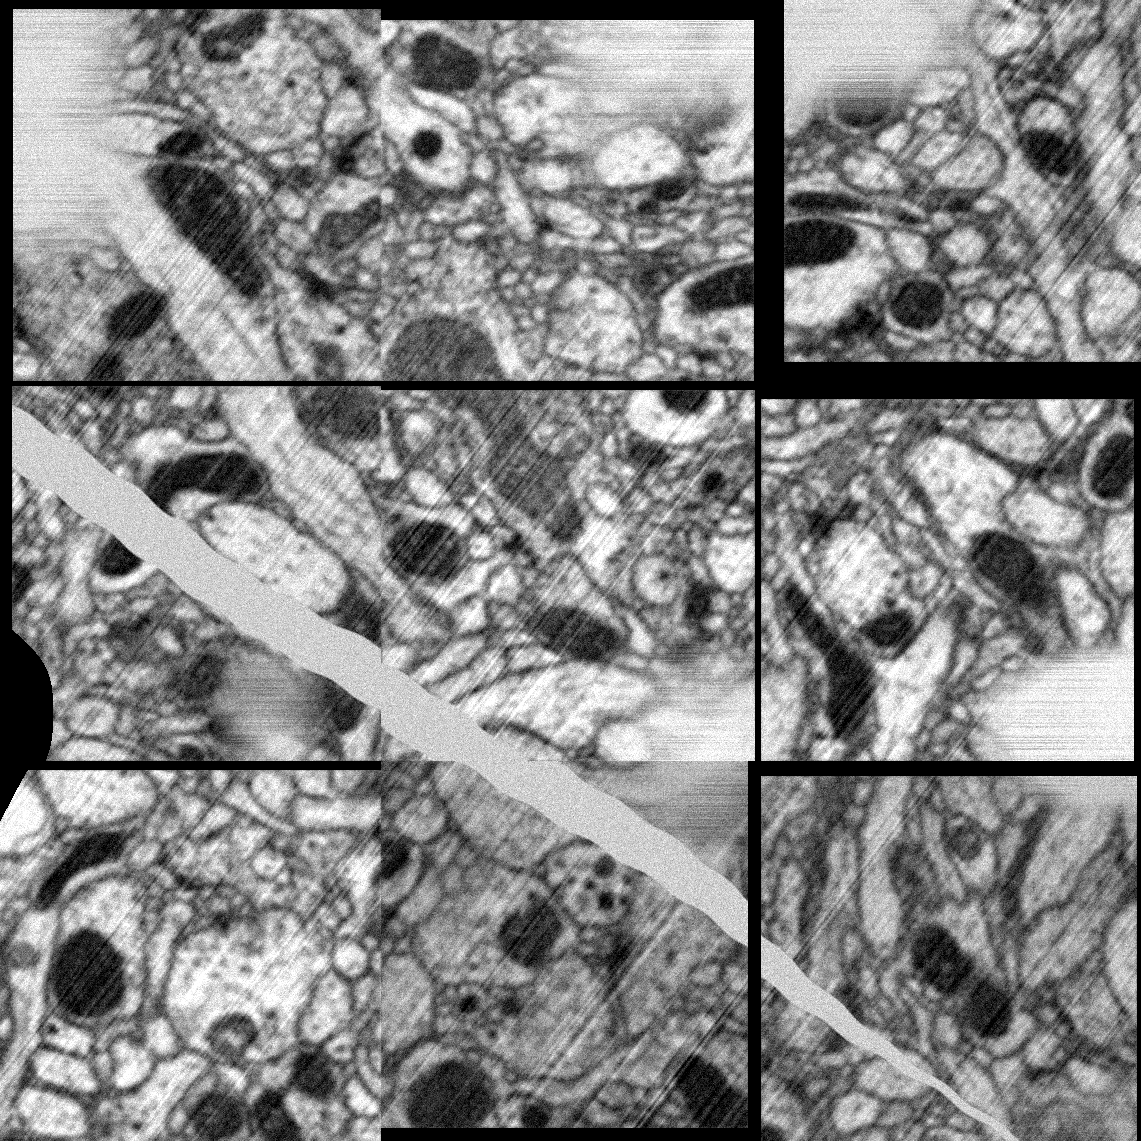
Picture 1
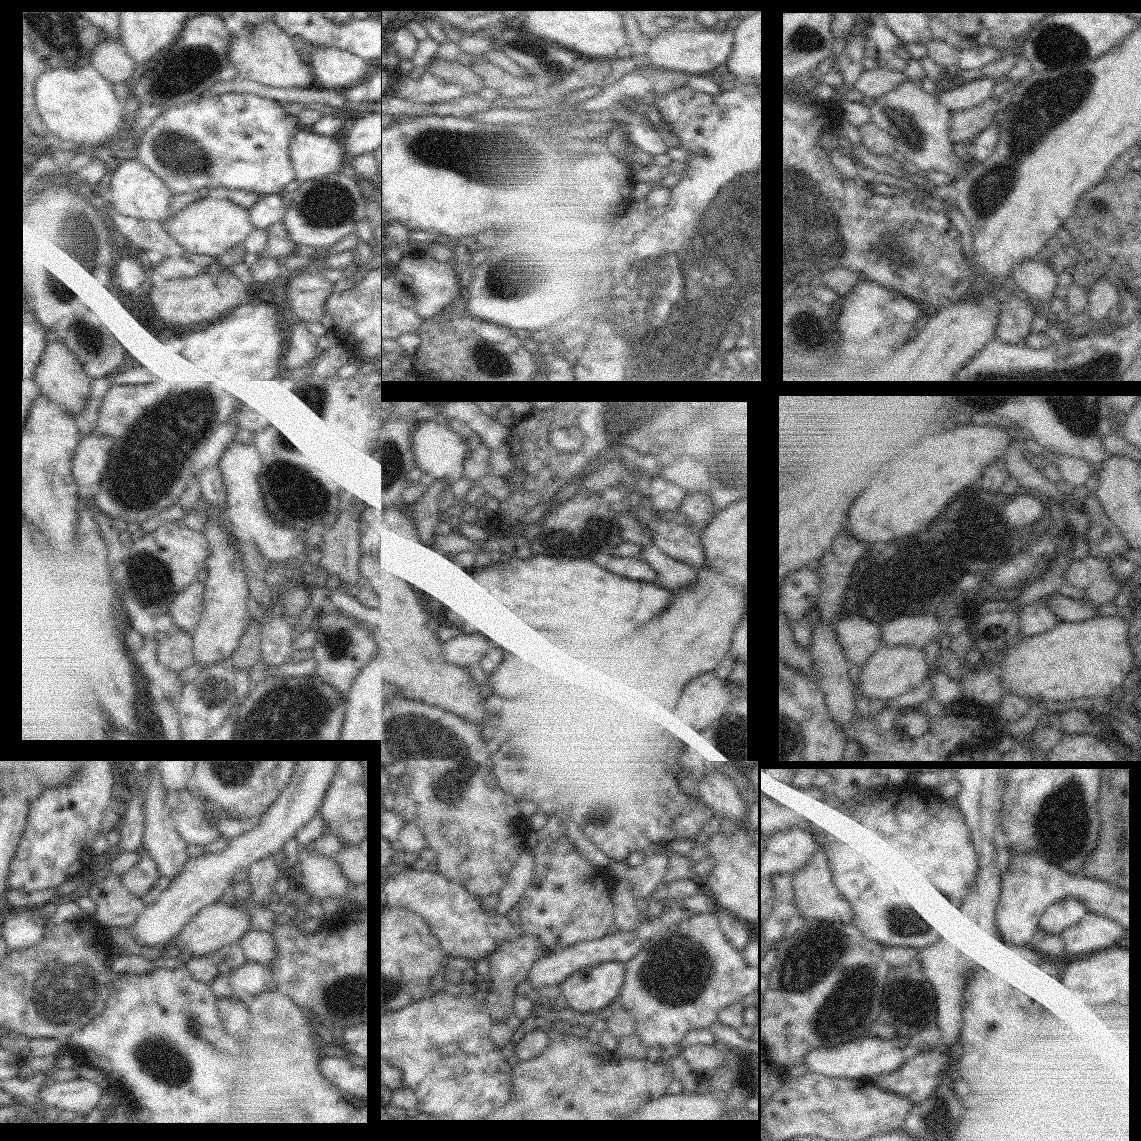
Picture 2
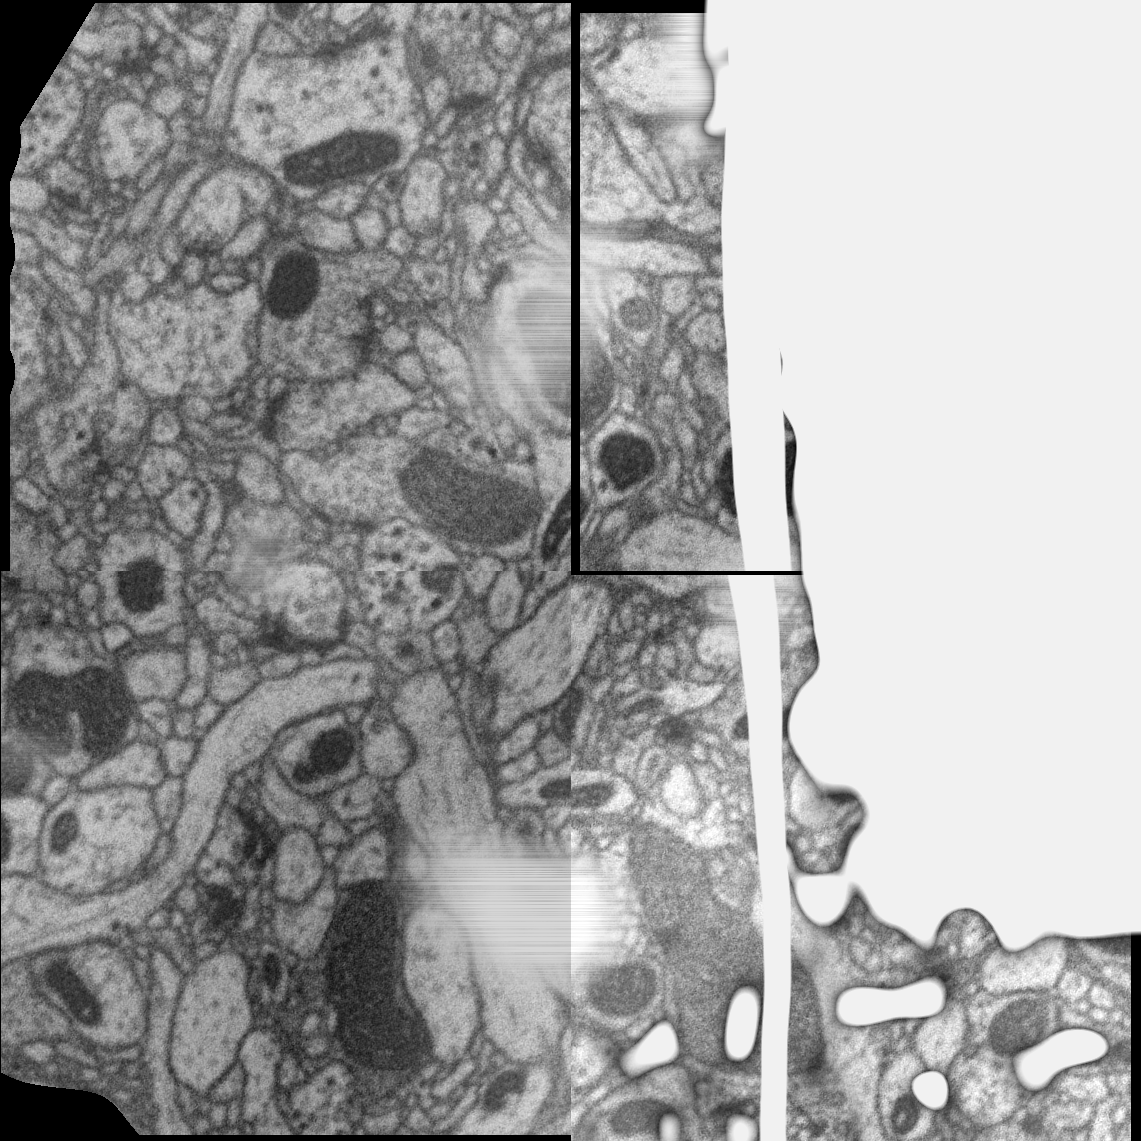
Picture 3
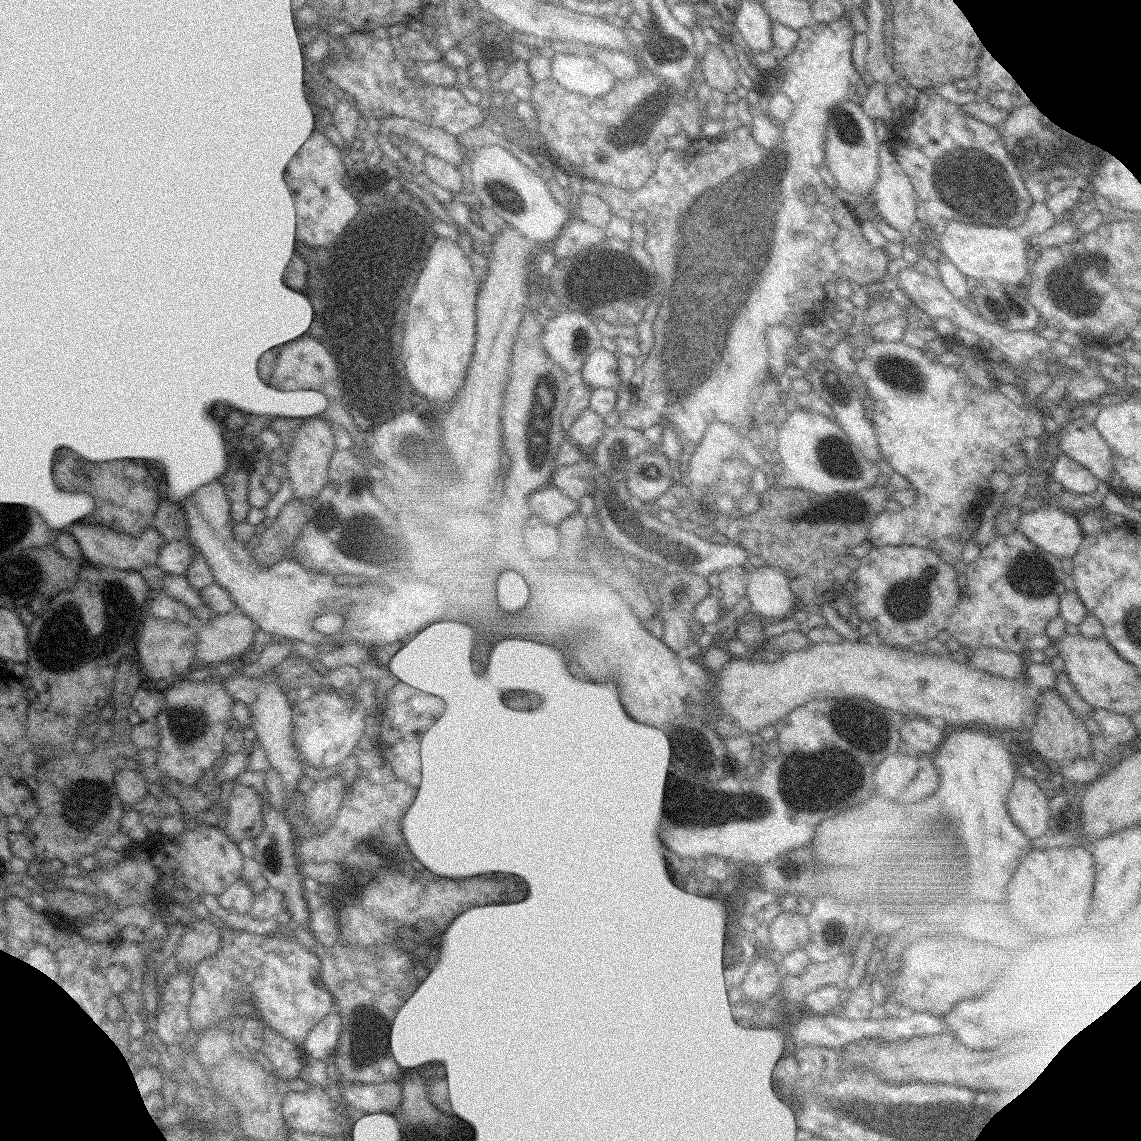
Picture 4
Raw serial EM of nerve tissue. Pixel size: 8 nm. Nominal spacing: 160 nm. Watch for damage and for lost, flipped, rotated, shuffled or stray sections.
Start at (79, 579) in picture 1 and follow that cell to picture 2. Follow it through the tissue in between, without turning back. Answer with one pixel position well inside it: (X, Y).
(1129, 497)

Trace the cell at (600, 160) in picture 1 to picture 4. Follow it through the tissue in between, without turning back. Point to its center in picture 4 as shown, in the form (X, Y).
(989, 254)

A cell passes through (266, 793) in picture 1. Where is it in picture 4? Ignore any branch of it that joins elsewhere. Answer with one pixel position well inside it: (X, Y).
(307, 463)

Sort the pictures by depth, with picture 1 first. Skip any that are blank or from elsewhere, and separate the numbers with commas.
1, 2, 3, 4

